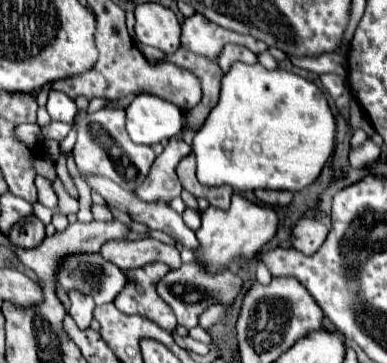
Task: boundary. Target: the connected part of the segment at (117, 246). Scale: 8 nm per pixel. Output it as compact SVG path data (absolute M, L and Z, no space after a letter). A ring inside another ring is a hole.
M157 239L107 241L99 253L103 253L107 261L113 261L121 269L135 269L135 267L143 267L153 261L163 261L171 269L177 269L181 265L179 251Z

